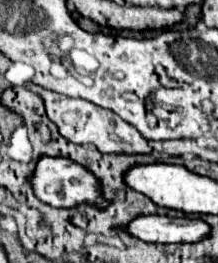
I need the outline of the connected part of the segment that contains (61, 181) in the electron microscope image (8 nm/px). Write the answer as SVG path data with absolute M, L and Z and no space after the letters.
M41 157L37 161L35 175L31 177L31 183L33 183L35 195L51 207L73 209L79 205L91 205L91 207L103 211L111 203L109 199L105 199L99 179L93 173L89 173L85 167L81 167L75 161L65 159L65 157Z

